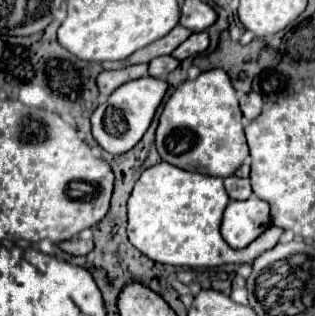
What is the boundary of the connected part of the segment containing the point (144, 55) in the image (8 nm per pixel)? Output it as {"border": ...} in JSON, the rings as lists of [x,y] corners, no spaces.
{"border":[[[176,26],[168,36],[152,42],[148,48],[142,48],[140,52],[134,52],[132,56],[128,56],[122,62],[102,62],[104,70],[118,70],[118,68],[126,68],[132,64],[142,64],[142,62],[150,62],[156,56],[164,56],[164,54],[172,54],[192,32],[184,26]]]}

